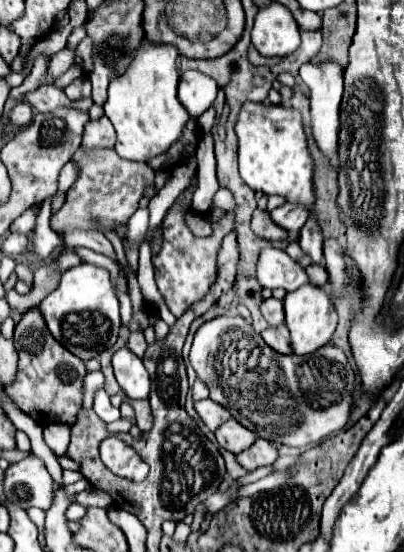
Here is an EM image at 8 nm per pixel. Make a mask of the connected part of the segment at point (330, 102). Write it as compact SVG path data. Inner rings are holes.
M333 62L325 64L303 64L298 72L301 80L311 90L311 136L315 138L321 154L331 162L339 156L339 108L343 98L343 68L337 68Z

